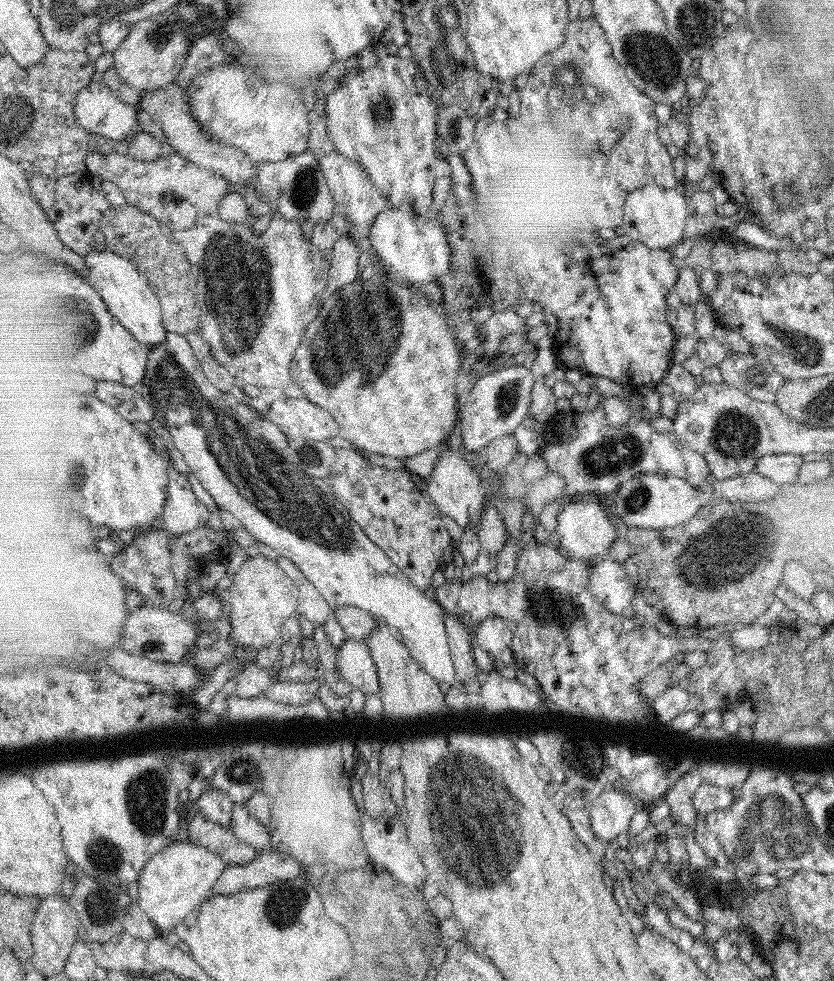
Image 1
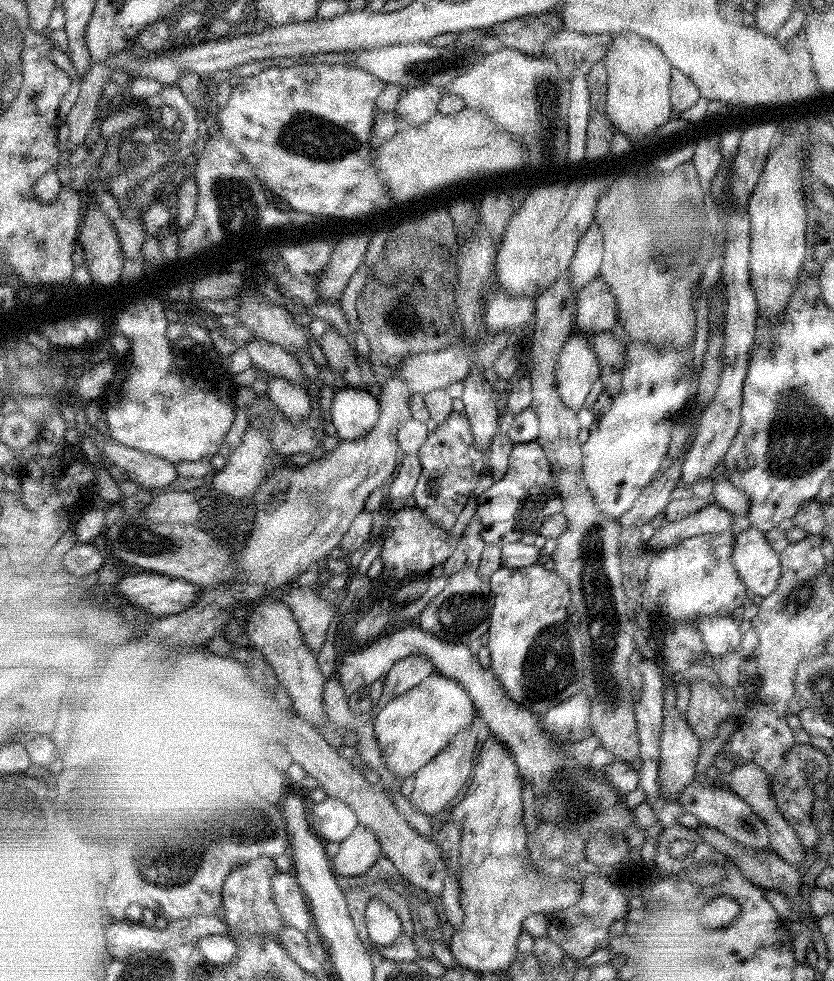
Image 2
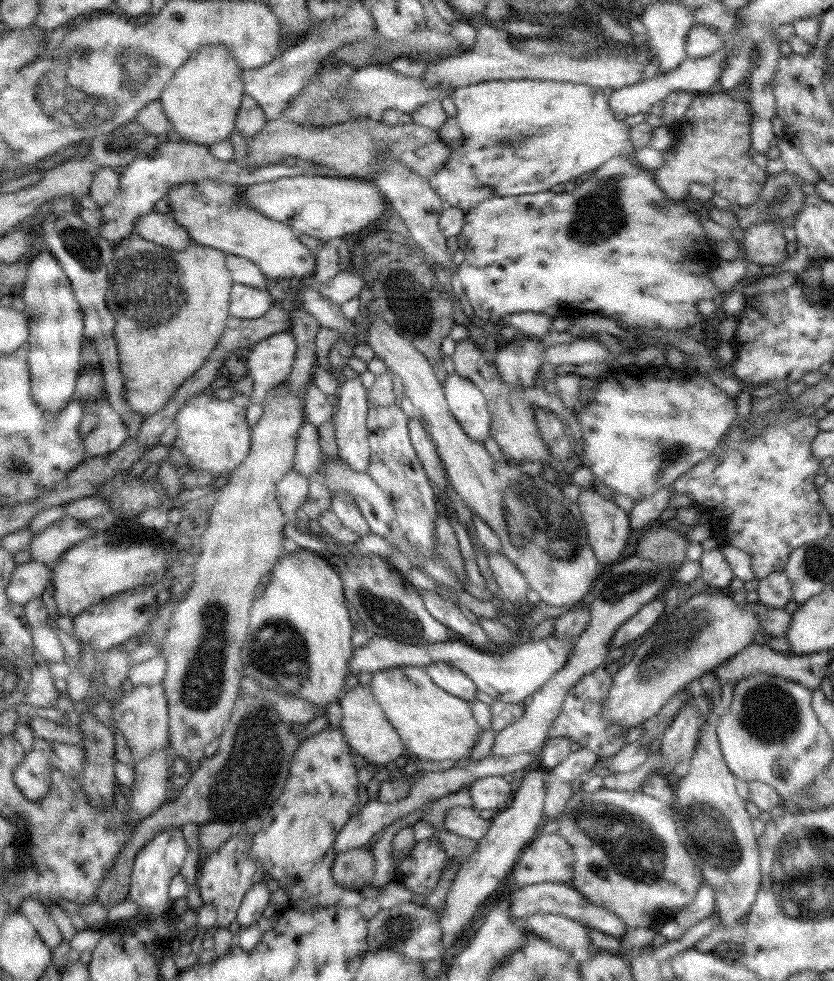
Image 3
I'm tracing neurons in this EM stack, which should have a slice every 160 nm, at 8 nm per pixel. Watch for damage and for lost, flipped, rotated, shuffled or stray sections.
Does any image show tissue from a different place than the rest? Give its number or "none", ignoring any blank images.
1

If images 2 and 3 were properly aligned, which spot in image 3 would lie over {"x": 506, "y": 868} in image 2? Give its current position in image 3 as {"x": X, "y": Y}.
{"x": 289, "y": 826}

